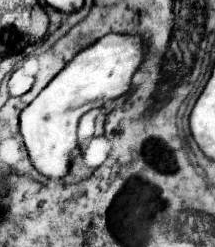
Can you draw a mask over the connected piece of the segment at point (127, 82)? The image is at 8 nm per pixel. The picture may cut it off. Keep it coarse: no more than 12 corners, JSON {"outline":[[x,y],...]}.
{"outline":[[105,35],[21,111],[39,173],[69,171],[81,115],[125,95],[143,37]]}

